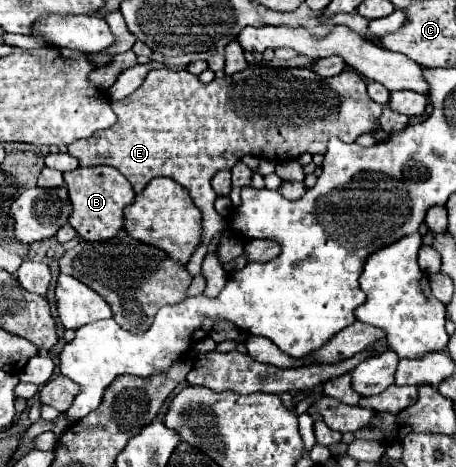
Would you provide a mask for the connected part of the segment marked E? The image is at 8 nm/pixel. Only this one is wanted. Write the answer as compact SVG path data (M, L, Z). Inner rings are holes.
M249 67L235 73L233 77L213 79L207 85L203 85L187 69L157 69L149 71L143 85L135 89L129 97L121 101L111 101L111 107L115 109L117 123L109 129L93 133L93 137L71 143L67 147L67 153L77 157L81 167L109 165L119 169L121 175L125 175L127 181L133 185L135 193L141 193L147 183L159 175L171 177L173 181L183 185L203 215L203 239L187 263L189 275L201 273L201 261L207 255L211 241L225 231L225 217L221 217L213 207L217 195L211 187L211 177L217 171L231 169L235 161L239 161L243 155L277 161L297 159L303 153L325 153L327 141L331 137L327 125L343 125L343 141L353 143L359 135L379 129L379 117L385 109L381 103L369 99L365 81L355 71L343 71L335 77L321 77L313 73L313 69L291 67Z

